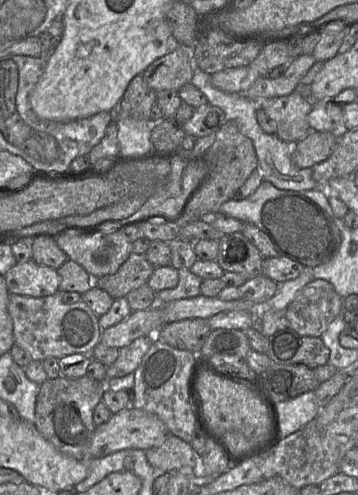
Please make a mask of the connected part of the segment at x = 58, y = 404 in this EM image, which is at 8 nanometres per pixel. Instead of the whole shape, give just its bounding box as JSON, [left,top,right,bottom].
[35,377,106,463]

